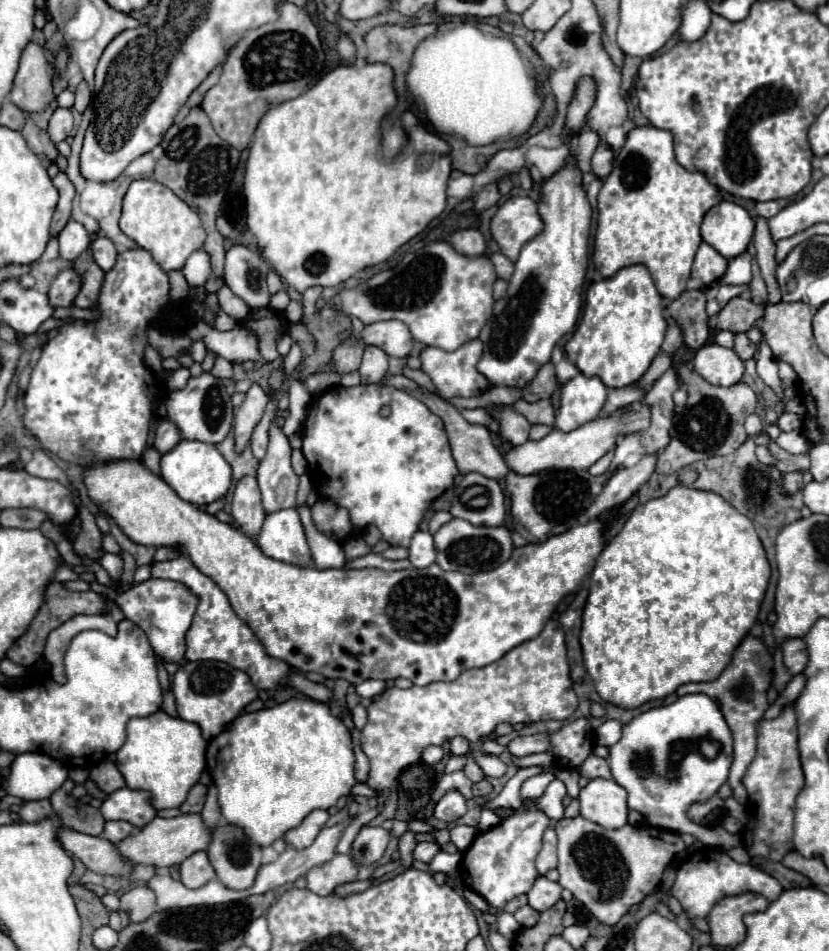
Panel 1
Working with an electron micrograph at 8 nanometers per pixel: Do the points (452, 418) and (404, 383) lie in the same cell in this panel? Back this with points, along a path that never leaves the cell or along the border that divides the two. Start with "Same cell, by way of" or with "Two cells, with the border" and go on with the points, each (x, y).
Same cell, by way of (429, 398)

